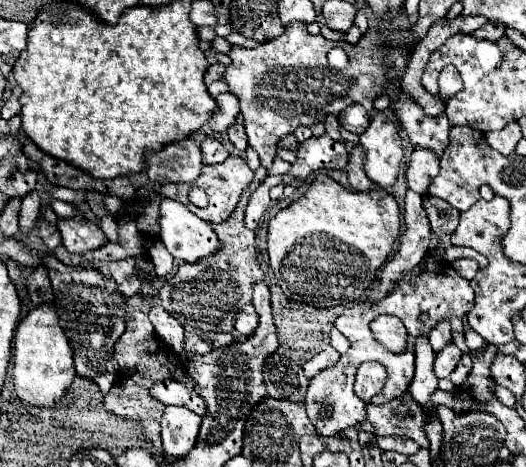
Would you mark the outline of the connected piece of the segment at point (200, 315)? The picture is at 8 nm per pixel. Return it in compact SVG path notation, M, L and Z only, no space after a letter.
M259 167L255 171L255 181L243 191L241 201L235 207L235 211L229 215L229 219L223 221L221 225L211 225L215 229L215 233L219 235L221 251L217 251L215 255L201 259L197 263L181 265L177 269L175 277L167 279L165 285L161 287L161 291L159 291L161 303L165 305L165 309L171 315L181 317L183 323L195 325L203 331L231 333L235 329L233 327L235 313L245 303L251 303L253 283L263 279L263 271L261 271L257 255L255 255L255 233L245 227L243 215L245 215L245 207L247 207L251 193L261 185L265 175L267 175L265 167Z

